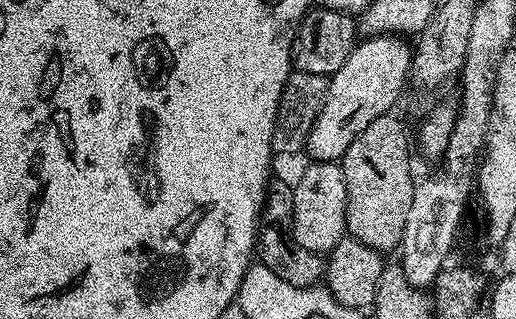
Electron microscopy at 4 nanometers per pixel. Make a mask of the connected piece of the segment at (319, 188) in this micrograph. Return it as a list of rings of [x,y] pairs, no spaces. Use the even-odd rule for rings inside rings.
[[[332,160],[309,162],[301,172],[301,177],[293,184],[293,233],[298,242],[307,250],[318,254],[333,251],[333,245],[347,234],[345,215],[347,214],[347,182],[343,178],[340,163]]]

